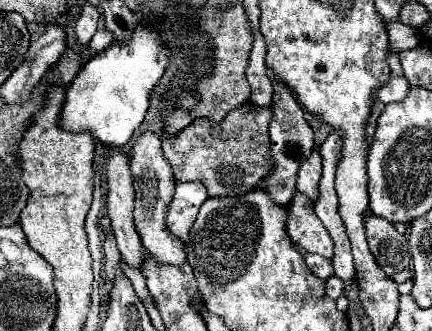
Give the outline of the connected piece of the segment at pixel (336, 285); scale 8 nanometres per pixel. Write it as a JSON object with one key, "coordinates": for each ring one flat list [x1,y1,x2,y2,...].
{"coordinates":[[331,276,329,280,325,280,325,292,333,300,337,300,339,296,343,296,343,282,341,282,341,278]]}

